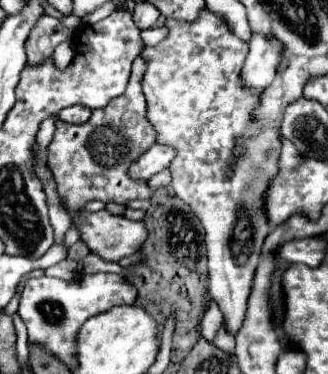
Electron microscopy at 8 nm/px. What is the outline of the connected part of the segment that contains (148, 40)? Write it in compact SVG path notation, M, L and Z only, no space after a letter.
M151 27L141 31L141 39L145 45L157 45L161 39L165 39L165 27Z

